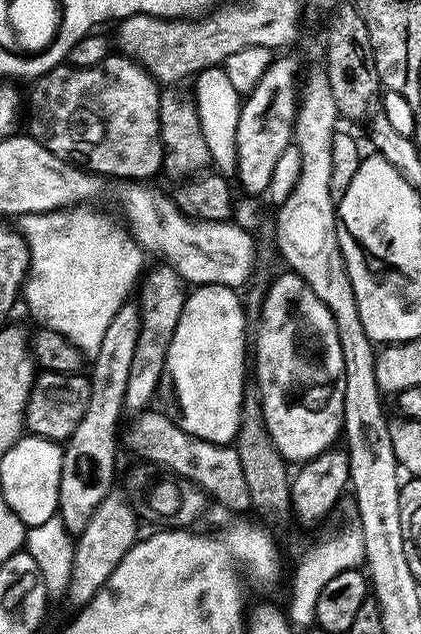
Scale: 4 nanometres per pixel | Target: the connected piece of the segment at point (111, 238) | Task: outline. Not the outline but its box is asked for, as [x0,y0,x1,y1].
[20,204,144,356]

